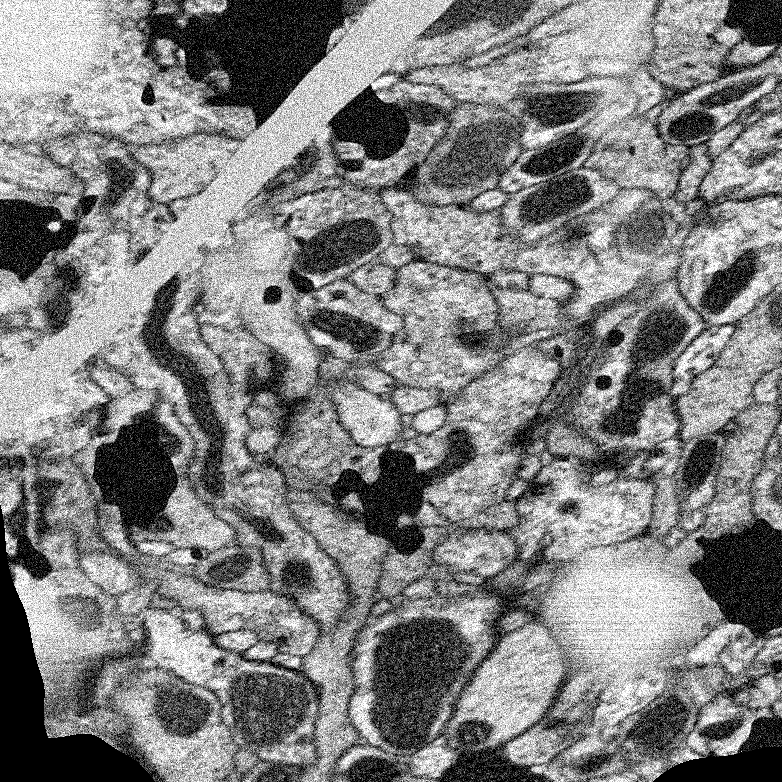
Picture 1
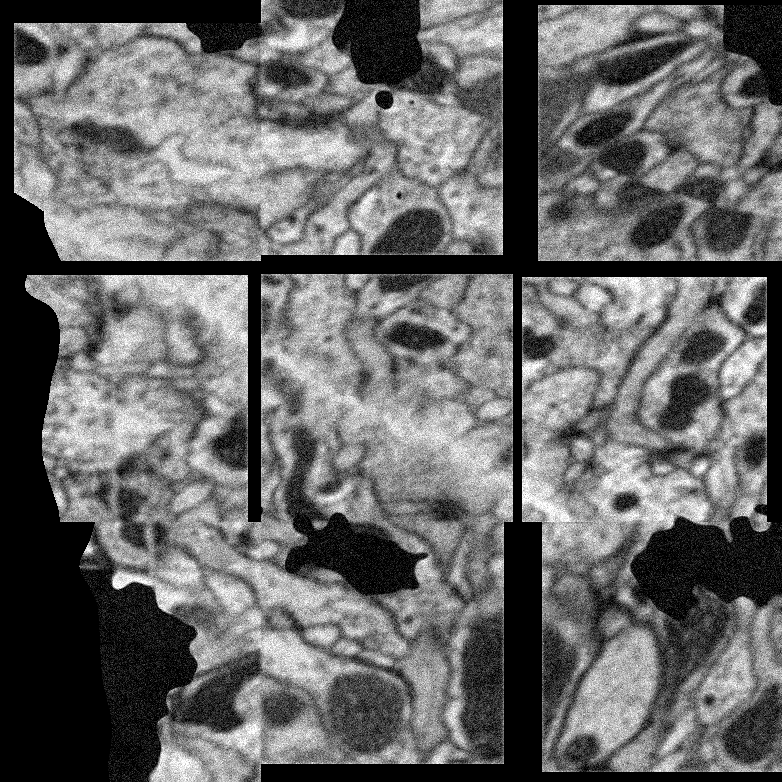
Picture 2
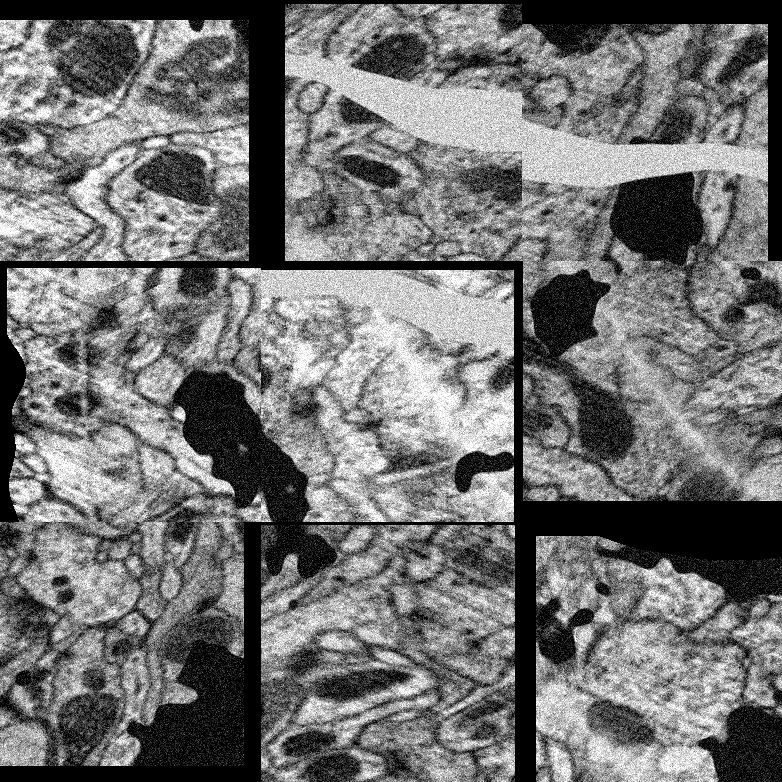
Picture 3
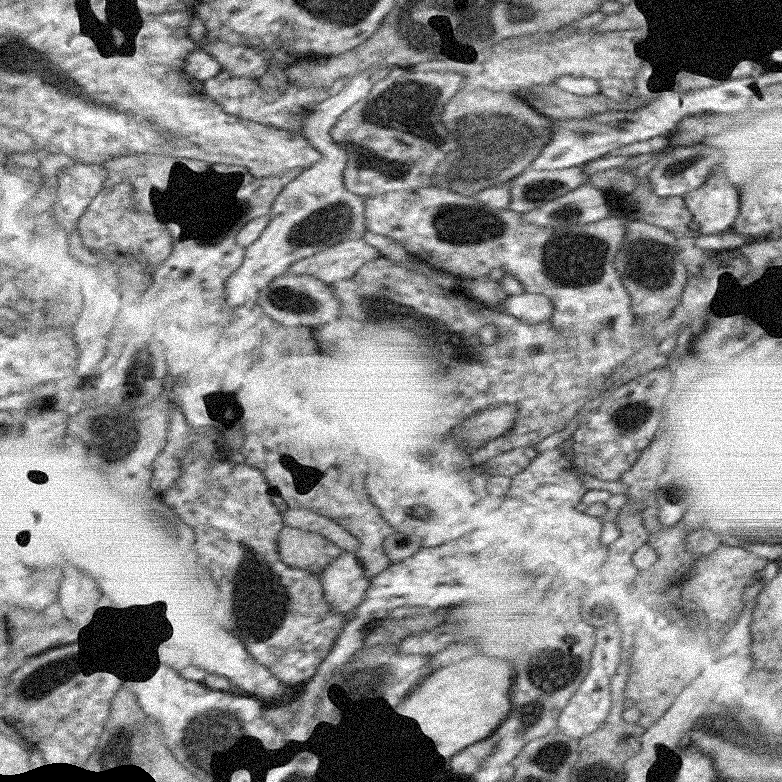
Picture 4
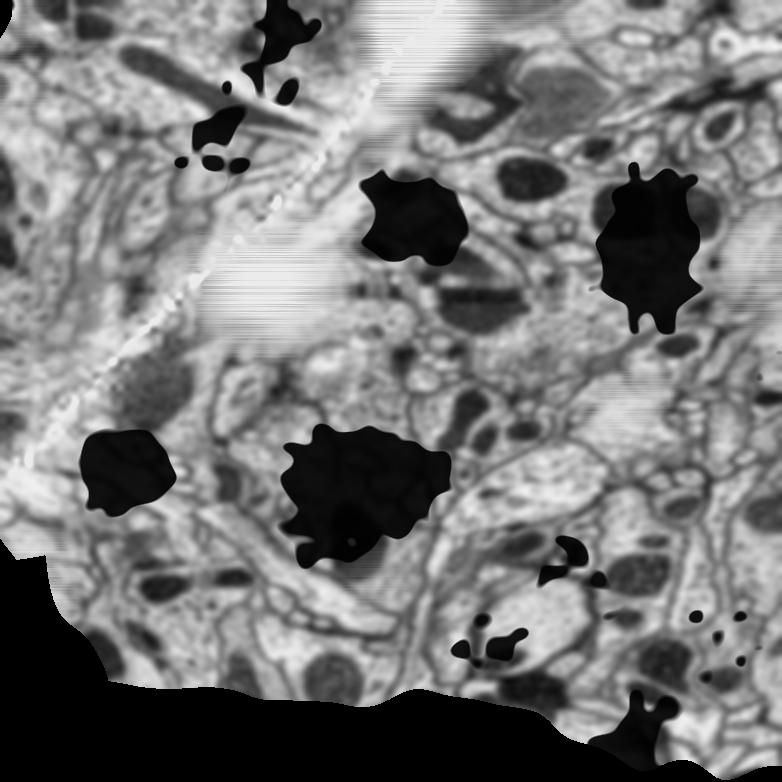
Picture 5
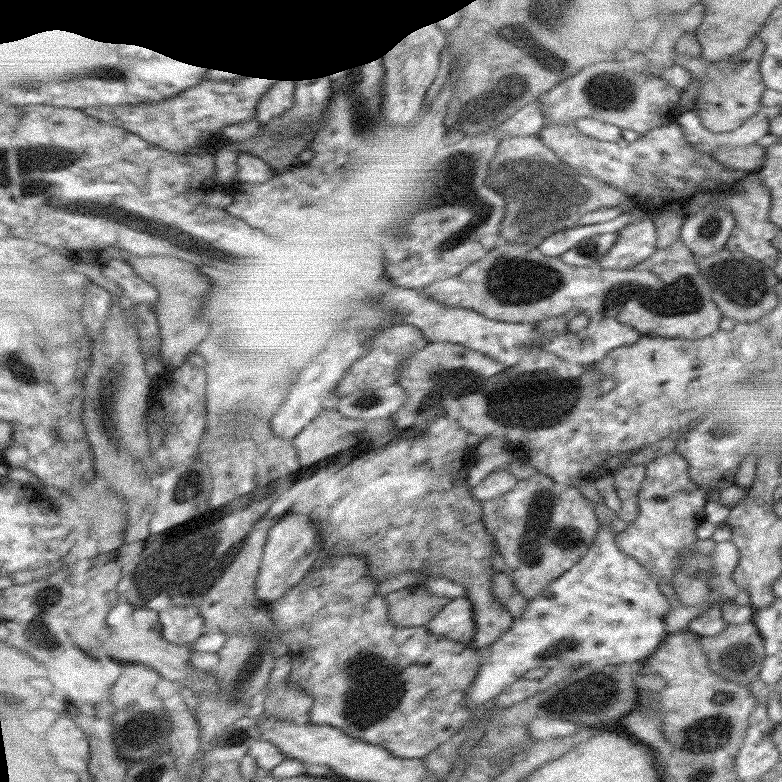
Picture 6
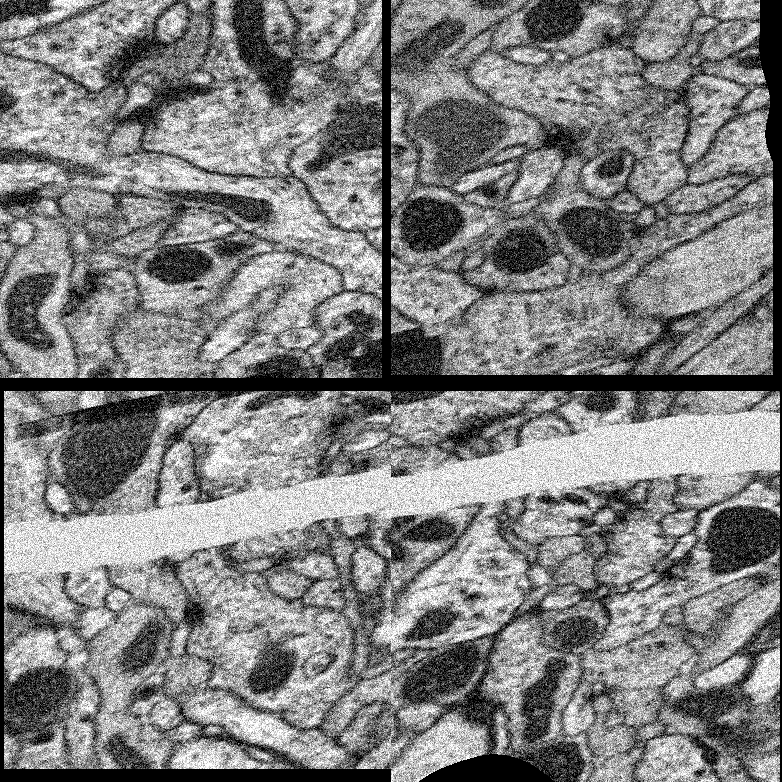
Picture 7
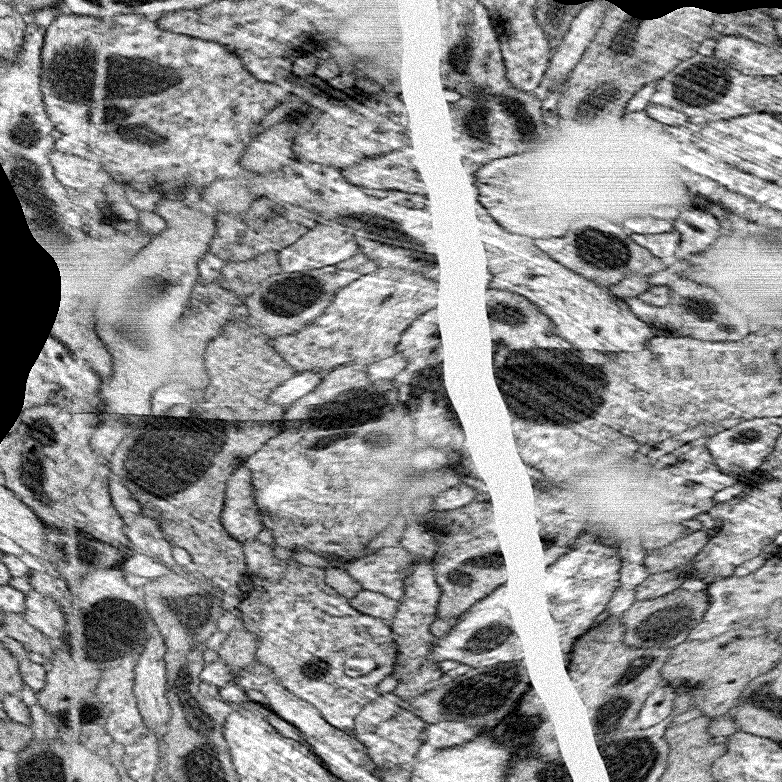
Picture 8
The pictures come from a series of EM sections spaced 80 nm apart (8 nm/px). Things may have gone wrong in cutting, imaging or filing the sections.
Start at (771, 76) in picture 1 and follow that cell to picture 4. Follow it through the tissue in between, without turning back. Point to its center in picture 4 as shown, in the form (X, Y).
(686, 168)

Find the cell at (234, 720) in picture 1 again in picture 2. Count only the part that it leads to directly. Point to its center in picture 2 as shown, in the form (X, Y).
(369, 713)

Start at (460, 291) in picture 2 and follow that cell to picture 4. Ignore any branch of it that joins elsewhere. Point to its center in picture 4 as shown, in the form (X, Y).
(336, 265)

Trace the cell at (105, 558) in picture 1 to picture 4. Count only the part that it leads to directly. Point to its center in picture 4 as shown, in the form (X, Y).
(78, 596)

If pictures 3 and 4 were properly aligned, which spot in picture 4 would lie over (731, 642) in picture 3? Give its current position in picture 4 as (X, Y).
(183, 9)

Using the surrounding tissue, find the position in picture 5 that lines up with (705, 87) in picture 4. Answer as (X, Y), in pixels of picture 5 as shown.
(753, 33)

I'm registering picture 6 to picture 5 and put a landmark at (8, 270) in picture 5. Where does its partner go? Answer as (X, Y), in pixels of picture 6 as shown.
(31, 387)

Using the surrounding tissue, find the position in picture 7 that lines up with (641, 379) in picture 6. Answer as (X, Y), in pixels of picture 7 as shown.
(493, 336)

